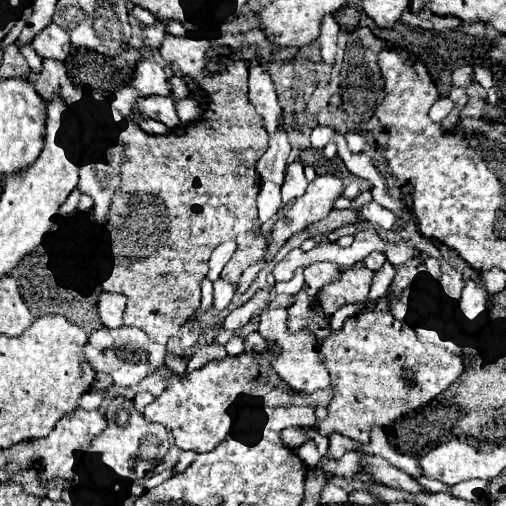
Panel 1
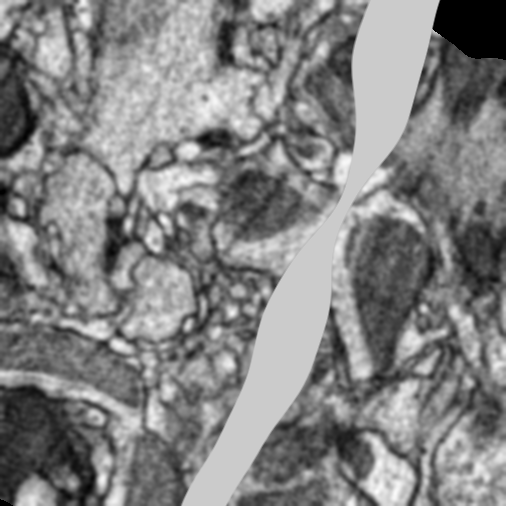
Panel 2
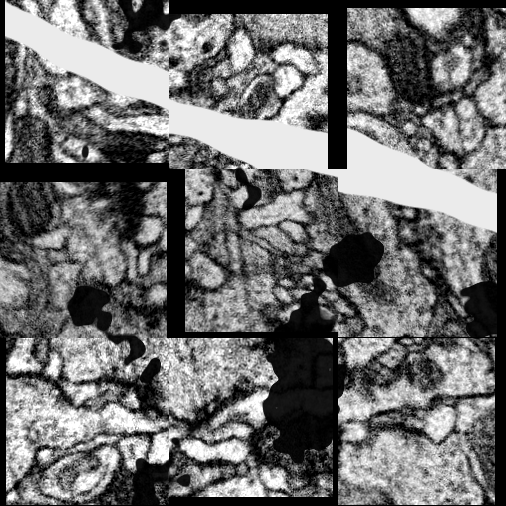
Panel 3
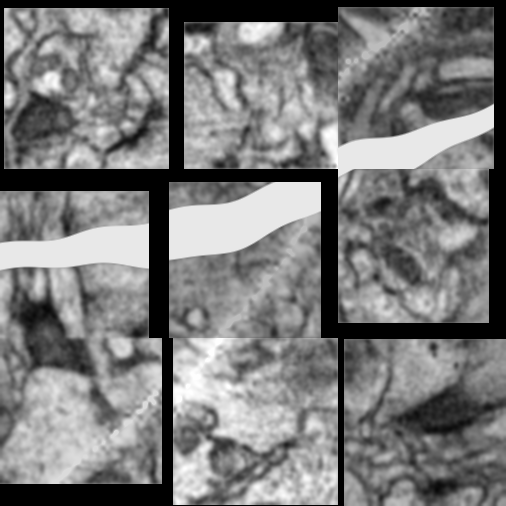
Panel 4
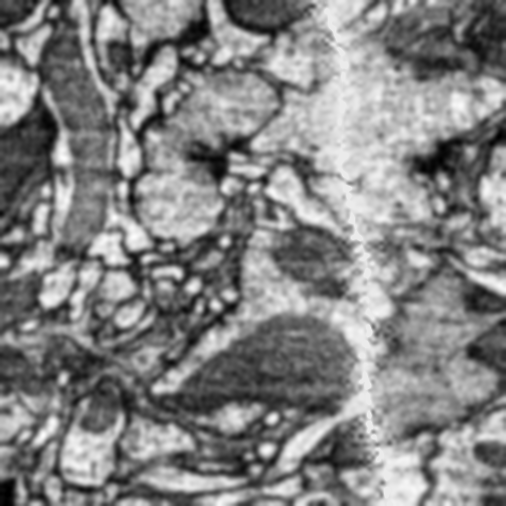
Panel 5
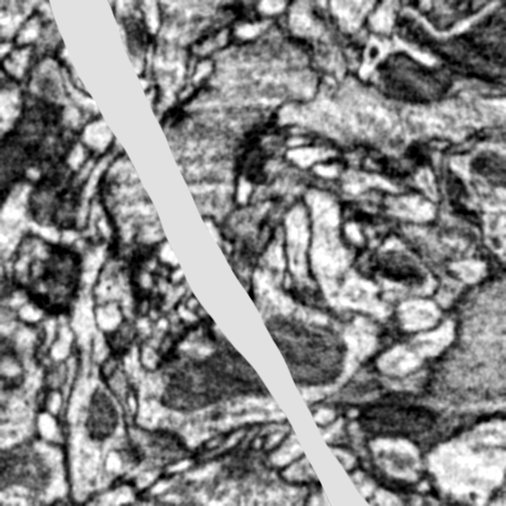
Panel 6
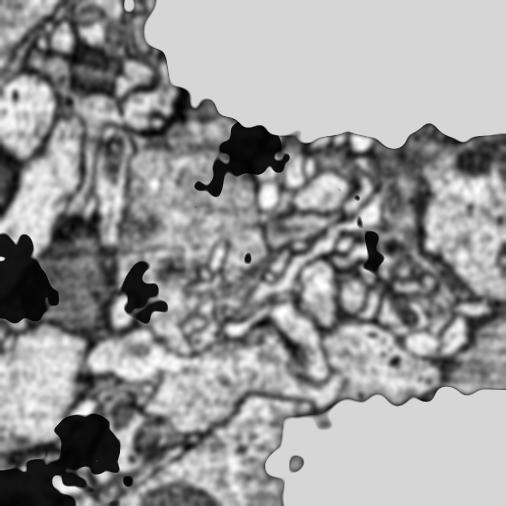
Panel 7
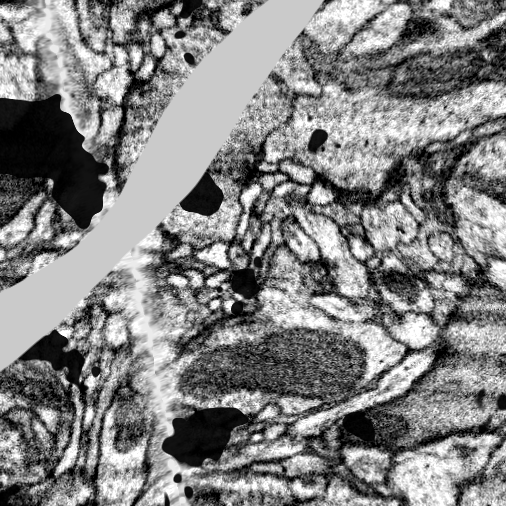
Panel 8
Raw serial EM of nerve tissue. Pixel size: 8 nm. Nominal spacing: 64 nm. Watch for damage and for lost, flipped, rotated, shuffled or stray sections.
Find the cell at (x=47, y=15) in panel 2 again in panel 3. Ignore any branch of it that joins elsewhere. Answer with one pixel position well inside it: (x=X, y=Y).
(x=4, y=280)

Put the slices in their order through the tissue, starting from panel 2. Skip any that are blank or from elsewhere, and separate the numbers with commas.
2, 5, 8, 6, 3, 4, 7, 1

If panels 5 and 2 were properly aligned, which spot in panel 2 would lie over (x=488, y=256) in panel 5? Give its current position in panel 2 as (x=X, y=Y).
(x=309, y=29)

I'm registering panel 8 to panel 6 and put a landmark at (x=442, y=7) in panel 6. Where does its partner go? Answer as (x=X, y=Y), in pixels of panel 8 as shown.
(x=476, y=2)

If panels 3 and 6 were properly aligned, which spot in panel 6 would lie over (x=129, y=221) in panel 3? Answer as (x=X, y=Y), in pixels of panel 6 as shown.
(x=347, y=141)

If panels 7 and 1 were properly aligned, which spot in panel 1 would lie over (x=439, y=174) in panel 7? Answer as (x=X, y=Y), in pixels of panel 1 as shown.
(x=432, y=168)

